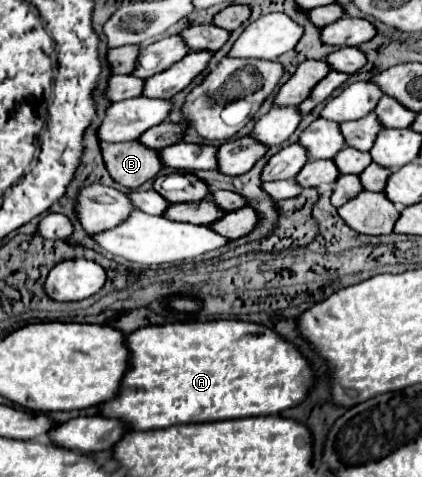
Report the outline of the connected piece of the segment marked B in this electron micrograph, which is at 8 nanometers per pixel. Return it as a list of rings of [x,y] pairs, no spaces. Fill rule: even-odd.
[[[138,140],[122,142],[122,144],[104,144],[102,154],[110,176],[120,186],[132,190],[156,178],[158,172],[164,168],[160,164],[160,152],[148,150]]]

